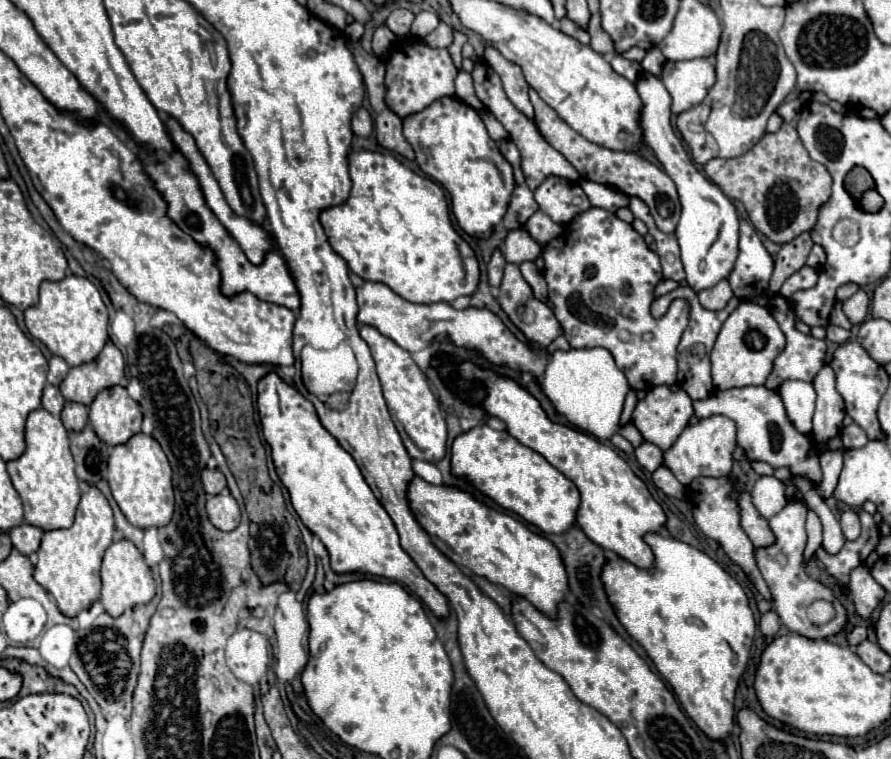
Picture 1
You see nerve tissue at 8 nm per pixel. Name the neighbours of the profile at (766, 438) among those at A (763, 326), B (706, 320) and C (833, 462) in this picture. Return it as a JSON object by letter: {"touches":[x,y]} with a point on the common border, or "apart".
{"A":{"touches":[739,386]},"B":{"touches":[705,397]},"C":{"touches":[820,467]}}

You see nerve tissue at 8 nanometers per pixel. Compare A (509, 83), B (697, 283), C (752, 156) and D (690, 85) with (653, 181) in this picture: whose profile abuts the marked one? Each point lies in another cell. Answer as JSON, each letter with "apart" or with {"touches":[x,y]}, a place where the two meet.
{"A":{"touches":[532,104]},"B":{"touches":[672,181]},"C":"apart","D":"apart"}

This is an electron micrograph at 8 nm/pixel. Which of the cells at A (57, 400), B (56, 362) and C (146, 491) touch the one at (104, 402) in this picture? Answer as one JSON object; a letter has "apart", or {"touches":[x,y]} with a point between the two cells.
{"A":"apart","B":"apart","C":{"touches":[127,439]}}

